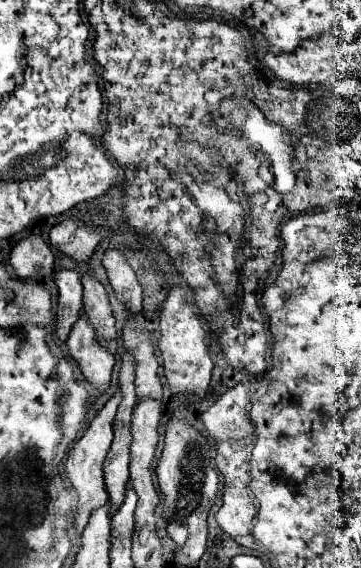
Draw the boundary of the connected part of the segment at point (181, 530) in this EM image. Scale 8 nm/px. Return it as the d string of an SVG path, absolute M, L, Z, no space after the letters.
M169 523L167 533L169 533L169 537L171 537L179 547L185 545L185 539L187 539L187 527L185 527L185 525L181 525L181 523Z

